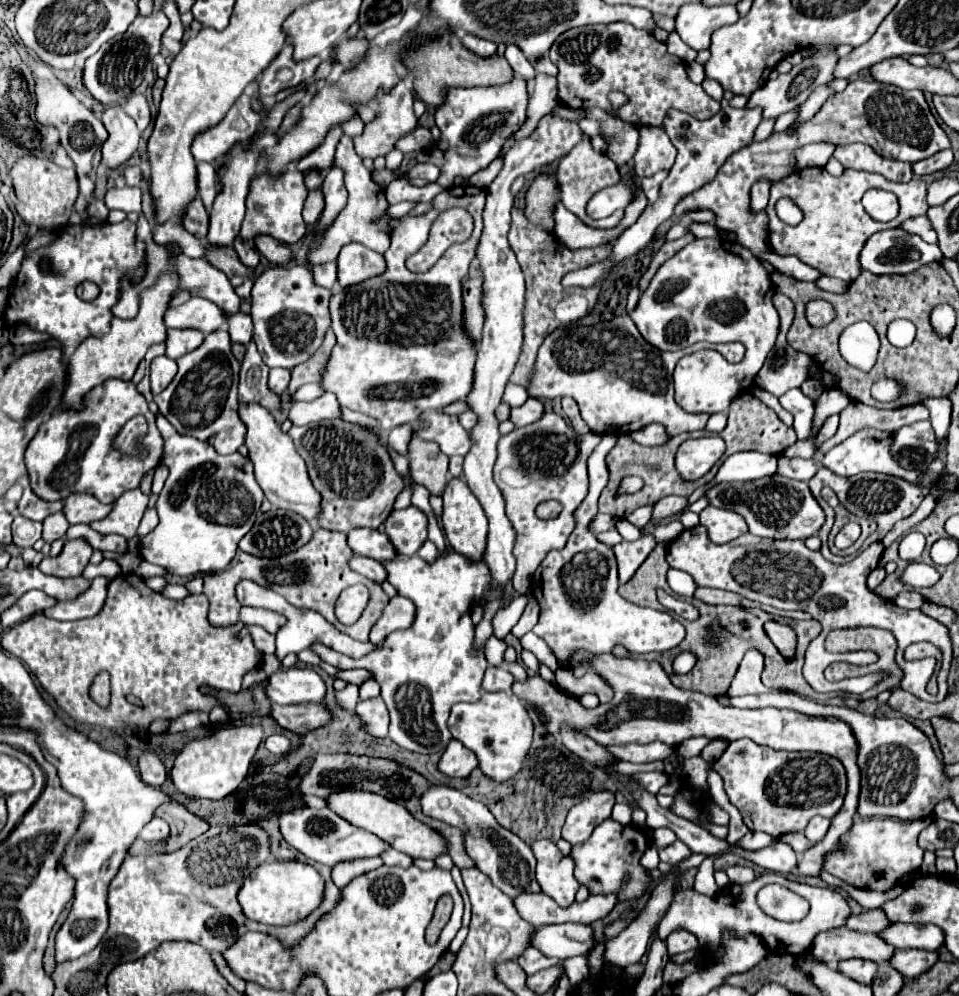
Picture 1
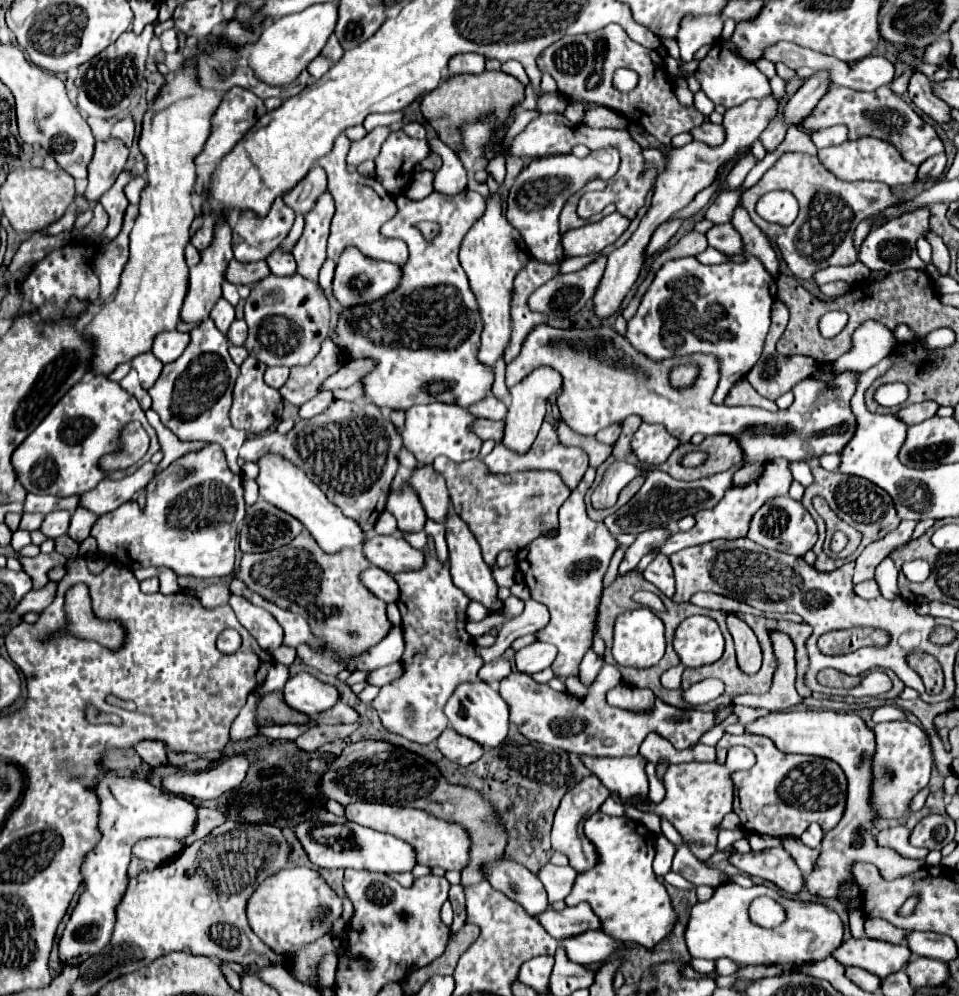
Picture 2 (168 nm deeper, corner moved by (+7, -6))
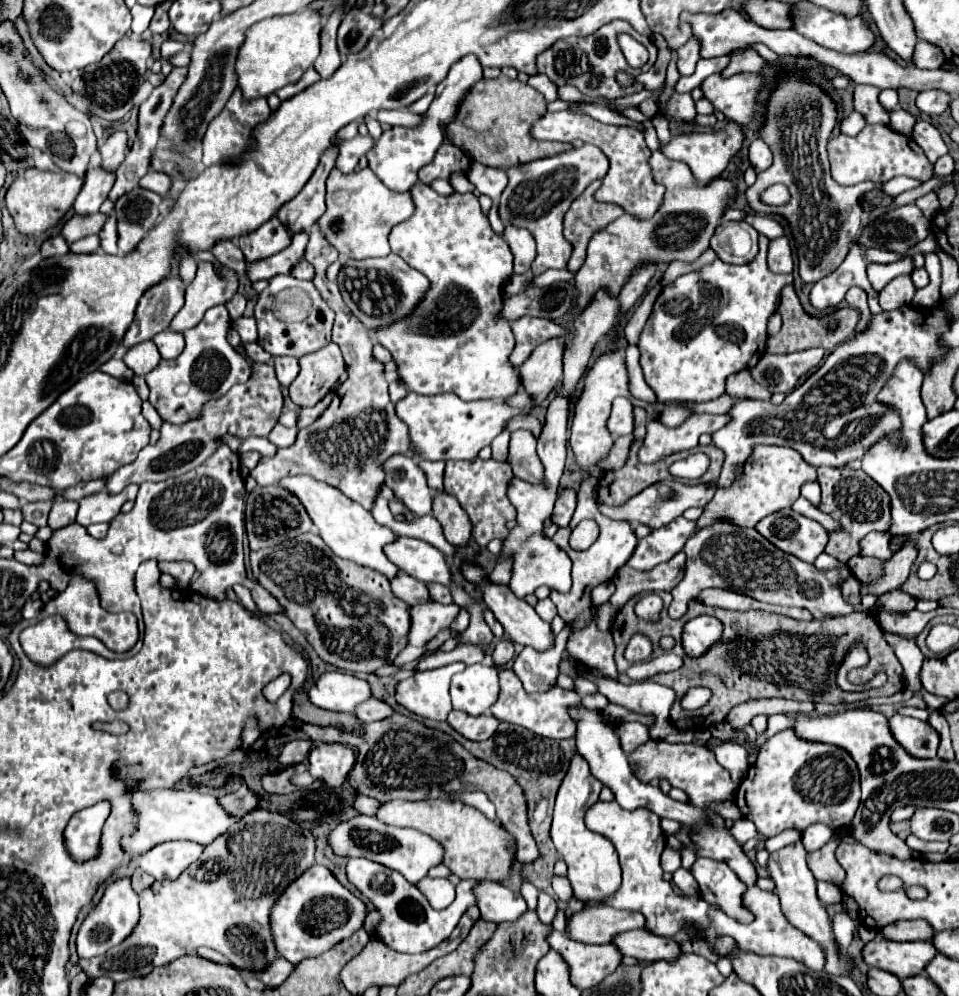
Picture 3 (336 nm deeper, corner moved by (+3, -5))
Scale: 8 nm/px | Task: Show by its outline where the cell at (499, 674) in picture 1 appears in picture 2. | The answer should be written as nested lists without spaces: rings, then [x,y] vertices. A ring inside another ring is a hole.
[[[504,658],[484,664],[478,672],[478,676],[484,678],[484,682],[488,682],[488,684],[498,684],[500,678],[506,678],[508,674],[510,674],[510,662],[506,662]]]

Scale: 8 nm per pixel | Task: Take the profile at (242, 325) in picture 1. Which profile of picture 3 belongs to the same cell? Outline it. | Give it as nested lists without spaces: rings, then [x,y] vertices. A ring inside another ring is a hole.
[[[240,317],[236,321],[232,321],[232,327],[240,333],[242,341],[256,341],[258,333],[256,333],[256,321],[252,317]]]

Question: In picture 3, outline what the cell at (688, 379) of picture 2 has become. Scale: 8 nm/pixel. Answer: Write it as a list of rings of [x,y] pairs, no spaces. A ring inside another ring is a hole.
[[[759,235],[759,251],[752,263],[728,265],[720,259],[714,259],[714,263],[686,273],[662,289],[638,341],[644,381],[656,393],[658,401],[712,401],[724,393],[728,375],[756,365],[752,361],[758,361],[766,349],[768,317],[776,311],[780,289],[786,283],[792,283],[792,275],[776,275],[768,269],[769,241],[768,237]]]

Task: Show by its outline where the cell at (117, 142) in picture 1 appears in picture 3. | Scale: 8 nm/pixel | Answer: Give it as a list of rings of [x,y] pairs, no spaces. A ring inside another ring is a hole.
[[[100,165],[86,171],[84,185],[82,185],[82,189],[72,205],[72,211],[76,215],[98,213],[100,205],[108,199],[108,193],[112,189],[112,181],[116,181],[116,175],[100,169]]]

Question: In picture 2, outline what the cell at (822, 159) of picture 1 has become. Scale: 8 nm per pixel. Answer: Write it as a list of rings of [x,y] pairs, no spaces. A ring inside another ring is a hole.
[[[830,126],[824,130],[818,130],[812,134],[812,142],[818,148],[826,148],[826,146],[836,146],[848,140],[848,128],[846,126]]]

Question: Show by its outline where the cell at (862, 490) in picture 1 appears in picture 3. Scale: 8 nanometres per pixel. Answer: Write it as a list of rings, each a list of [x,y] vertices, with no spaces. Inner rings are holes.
[[[820,467],[818,483],[822,487],[822,499],[818,509],[836,519],[842,529],[830,531],[830,541],[826,545],[826,553],[838,559],[840,563],[848,563],[850,557],[860,553],[860,541],[872,531],[888,531],[890,529],[890,497],[888,493],[870,479],[864,471],[852,471],[844,467]]]

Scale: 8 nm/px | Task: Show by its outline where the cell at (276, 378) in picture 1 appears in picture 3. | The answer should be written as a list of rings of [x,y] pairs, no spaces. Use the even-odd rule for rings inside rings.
[[[274,357],[276,377],[282,387],[288,387],[298,373],[298,359],[296,357]]]

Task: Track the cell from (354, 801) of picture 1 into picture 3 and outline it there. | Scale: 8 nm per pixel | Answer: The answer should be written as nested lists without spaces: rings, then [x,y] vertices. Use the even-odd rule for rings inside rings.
[[[388,801],[378,807],[376,817],[394,827],[412,827],[444,845],[444,865],[460,879],[492,879],[504,881],[514,859],[514,839],[498,825],[488,821],[478,809],[460,801]]]

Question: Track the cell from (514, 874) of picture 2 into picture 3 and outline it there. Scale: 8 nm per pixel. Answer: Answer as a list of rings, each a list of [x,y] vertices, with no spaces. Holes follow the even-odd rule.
[[[540,891],[540,895],[538,895],[538,907],[536,907],[536,913],[538,913],[540,921],[552,923],[554,915],[556,915],[556,909],[558,909],[556,901],[550,895],[546,895],[544,891]]]

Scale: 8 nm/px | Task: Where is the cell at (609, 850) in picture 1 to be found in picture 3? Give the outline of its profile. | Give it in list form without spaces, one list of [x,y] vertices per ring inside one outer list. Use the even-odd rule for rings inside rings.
[[[598,801],[586,811],[586,827],[610,839],[612,845],[616,847],[622,867],[622,885],[612,897],[608,897],[608,901],[588,901],[584,903],[584,907],[612,905],[614,909],[638,911],[646,919],[644,929],[660,937],[674,937],[680,929],[684,929],[684,921],[696,921],[702,927],[708,925],[710,905],[704,903],[700,895],[696,897],[676,895],[672,891],[672,885],[662,879],[664,871],[660,867],[660,853],[666,847],[666,835],[660,829],[660,819],[652,811],[648,809],[626,811],[616,801],[612,803]]]

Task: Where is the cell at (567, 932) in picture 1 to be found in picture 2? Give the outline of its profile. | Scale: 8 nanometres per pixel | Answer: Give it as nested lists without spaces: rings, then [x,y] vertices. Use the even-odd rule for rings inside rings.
[[[588,930],[580,934],[580,938],[566,938],[564,946],[568,946],[568,958],[574,962],[592,964],[610,958],[616,950],[624,948],[624,942],[604,934],[602,930]]]

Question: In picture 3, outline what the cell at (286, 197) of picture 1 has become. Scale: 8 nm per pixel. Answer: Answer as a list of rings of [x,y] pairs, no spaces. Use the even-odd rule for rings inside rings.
[[[272,217],[272,221],[256,229],[256,233],[244,233],[244,237],[238,239],[238,245],[246,261],[260,261],[286,249],[290,241],[292,237],[288,229],[284,229],[284,223],[278,217]]]

